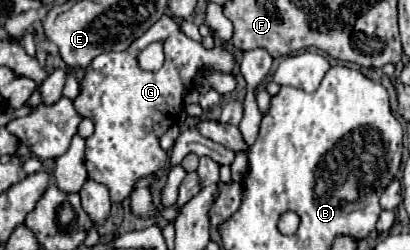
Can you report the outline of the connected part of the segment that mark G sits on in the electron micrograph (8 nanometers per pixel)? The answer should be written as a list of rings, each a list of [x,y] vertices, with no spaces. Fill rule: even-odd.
[[[163,16],[127,50],[105,52],[87,66],[81,80],[81,92],[73,104],[79,116],[89,118],[95,124],[93,136],[87,138],[85,164],[89,178],[107,186],[111,202],[123,202],[139,178],[167,166],[169,154],[159,146],[159,140],[173,124],[177,124],[185,106],[183,98],[195,86],[197,72],[213,70],[231,74],[235,64],[233,52],[225,46],[207,50],[201,42],[187,38],[171,16]],[[157,40],[165,42],[165,64],[159,72],[145,72],[137,66],[137,54]]]

